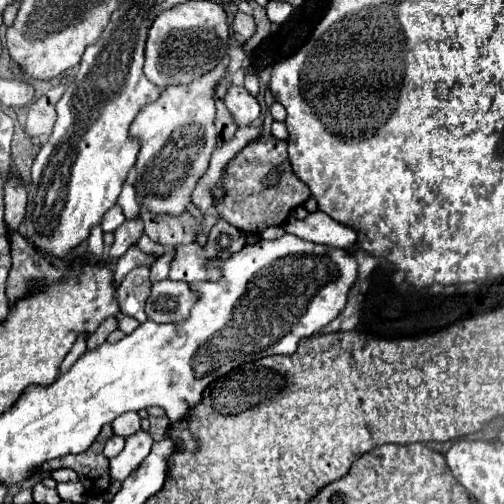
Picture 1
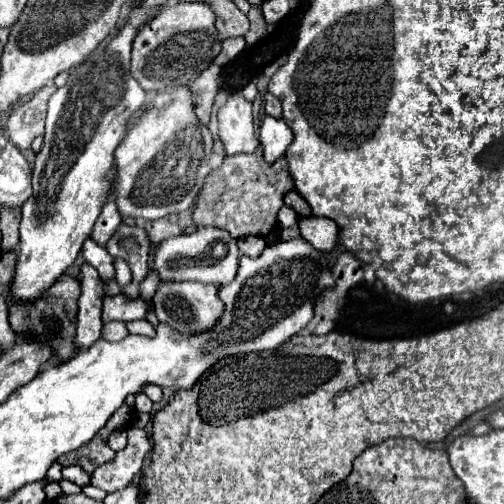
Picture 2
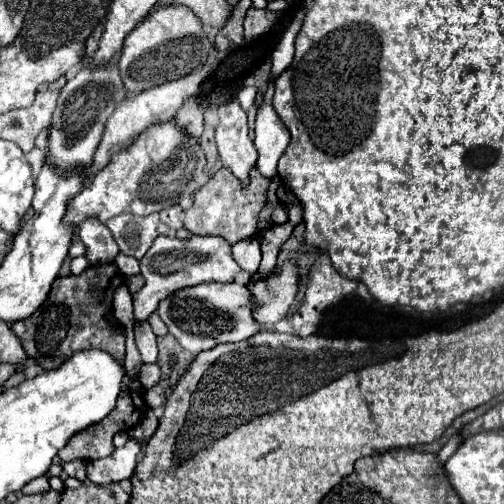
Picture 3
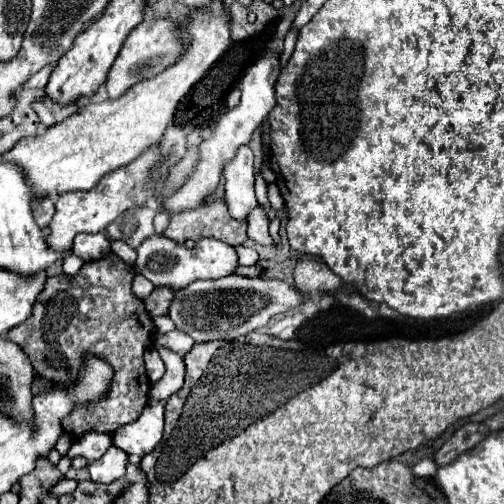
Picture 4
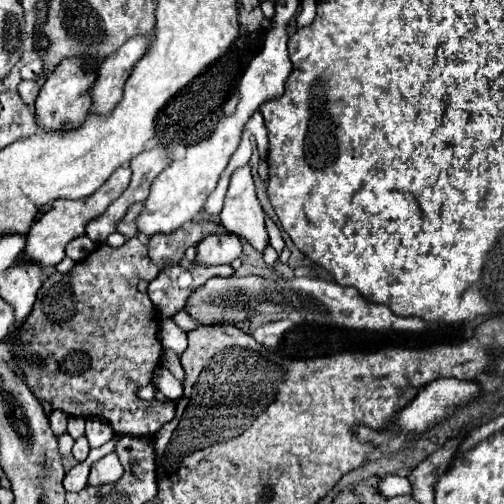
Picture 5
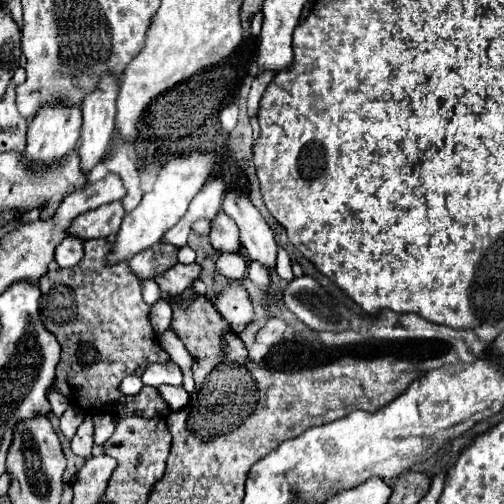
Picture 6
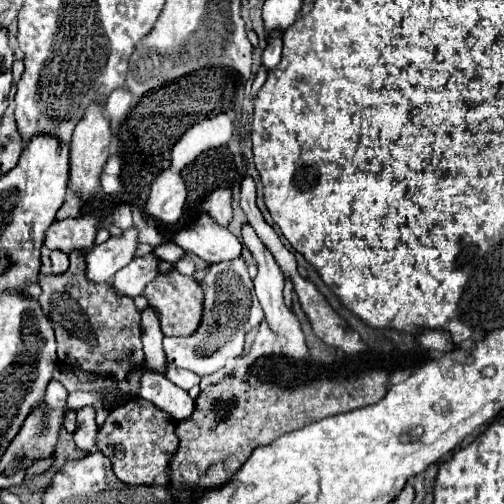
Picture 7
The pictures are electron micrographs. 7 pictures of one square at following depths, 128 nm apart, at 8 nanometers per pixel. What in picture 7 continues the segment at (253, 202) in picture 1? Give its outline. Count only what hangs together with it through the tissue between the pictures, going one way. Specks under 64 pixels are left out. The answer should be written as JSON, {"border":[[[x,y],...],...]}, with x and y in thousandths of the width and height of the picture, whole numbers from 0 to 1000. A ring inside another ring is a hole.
{"border":[[[298,500],[290,508],[266,512],[254,528],[246,528],[238,540],[230,540],[222,556],[222,571],[234,587],[270,591],[282,583],[286,563],[302,560],[306,548],[313,548],[313,512]]]}

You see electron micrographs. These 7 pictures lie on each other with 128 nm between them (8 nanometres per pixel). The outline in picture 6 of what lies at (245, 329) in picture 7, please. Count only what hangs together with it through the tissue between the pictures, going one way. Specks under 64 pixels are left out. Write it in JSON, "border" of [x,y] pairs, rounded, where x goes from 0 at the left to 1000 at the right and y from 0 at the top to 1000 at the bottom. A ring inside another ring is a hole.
{"border":[[[452,556],[452,563],[429,587],[429,615],[448,635],[460,663],[488,651],[504,635],[500,595],[480,560]],[[329,655],[329,659],[313,671],[313,679],[317,679],[317,687],[333,698],[333,706],[337,706],[361,734],[377,734],[381,722],[389,718],[389,706],[381,706],[381,702],[365,690],[361,675],[357,675],[341,655]]]}

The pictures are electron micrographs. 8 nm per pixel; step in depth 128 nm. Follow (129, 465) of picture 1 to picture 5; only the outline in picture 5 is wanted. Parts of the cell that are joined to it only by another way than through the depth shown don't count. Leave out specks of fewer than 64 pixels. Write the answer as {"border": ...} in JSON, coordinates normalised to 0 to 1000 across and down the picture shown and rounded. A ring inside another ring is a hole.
{"border":[[[222,897],[222,901],[210,901],[206,909],[198,909],[194,917],[183,921],[175,960],[194,964],[194,960],[206,960],[206,956],[226,956],[238,944],[242,944],[242,921],[238,921],[234,905]]]}

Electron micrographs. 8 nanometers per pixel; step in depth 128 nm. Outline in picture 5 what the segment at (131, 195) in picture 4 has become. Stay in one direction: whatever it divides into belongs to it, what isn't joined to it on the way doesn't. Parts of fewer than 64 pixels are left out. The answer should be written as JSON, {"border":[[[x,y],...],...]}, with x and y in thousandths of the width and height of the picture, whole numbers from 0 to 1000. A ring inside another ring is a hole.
{"border":[[[242,329],[187,385],[179,385],[171,393],[159,393],[159,397],[111,397],[107,413],[63,444],[63,452],[60,452],[60,460],[52,468],[52,488],[48,488],[36,520],[71,520],[83,532],[111,528],[131,508],[127,504],[127,488],[139,476],[163,468],[171,444],[179,437],[194,433],[198,425],[206,425],[206,417],[254,373],[254,365],[258,365],[258,333]]]}

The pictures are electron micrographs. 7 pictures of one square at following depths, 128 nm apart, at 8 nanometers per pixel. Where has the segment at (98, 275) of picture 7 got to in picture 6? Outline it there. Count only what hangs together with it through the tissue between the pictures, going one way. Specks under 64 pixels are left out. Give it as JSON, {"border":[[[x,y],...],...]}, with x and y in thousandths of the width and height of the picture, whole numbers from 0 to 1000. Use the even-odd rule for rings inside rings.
{"border":[[[377,302],[369,310],[353,310],[353,313],[341,313],[337,321],[329,321],[313,341],[313,353],[310,353],[302,377],[290,381],[286,393],[278,397],[278,405],[258,425],[246,429],[234,468],[218,488],[210,524],[250,520],[262,508],[270,508],[274,500],[306,488],[321,472],[321,464],[329,456],[337,456],[369,425],[377,397],[401,377],[405,361],[413,357],[417,341],[425,337],[429,321],[433,321],[433,310],[425,302]]]}

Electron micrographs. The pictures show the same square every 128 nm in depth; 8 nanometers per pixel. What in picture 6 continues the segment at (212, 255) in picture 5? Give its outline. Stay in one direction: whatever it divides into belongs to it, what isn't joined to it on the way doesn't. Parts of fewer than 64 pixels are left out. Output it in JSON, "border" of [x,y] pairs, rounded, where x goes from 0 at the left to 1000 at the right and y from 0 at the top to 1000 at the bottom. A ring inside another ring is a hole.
{"border":[[[437,417],[429,425],[429,433],[421,437],[417,480],[421,480],[421,492],[429,492],[437,500],[472,500],[472,492],[476,492],[472,448],[460,433],[452,433],[444,425],[444,417]]]}

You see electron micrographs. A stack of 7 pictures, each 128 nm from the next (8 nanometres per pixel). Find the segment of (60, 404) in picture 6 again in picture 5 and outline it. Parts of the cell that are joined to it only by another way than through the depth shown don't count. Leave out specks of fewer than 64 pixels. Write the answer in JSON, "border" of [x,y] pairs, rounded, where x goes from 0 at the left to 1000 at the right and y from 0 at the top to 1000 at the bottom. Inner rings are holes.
{"border":[[[107,813],[107,817],[99,821],[99,845],[111,849],[111,865],[123,865],[123,861],[131,857],[131,837],[135,837],[135,829],[127,825],[127,817]]]}

